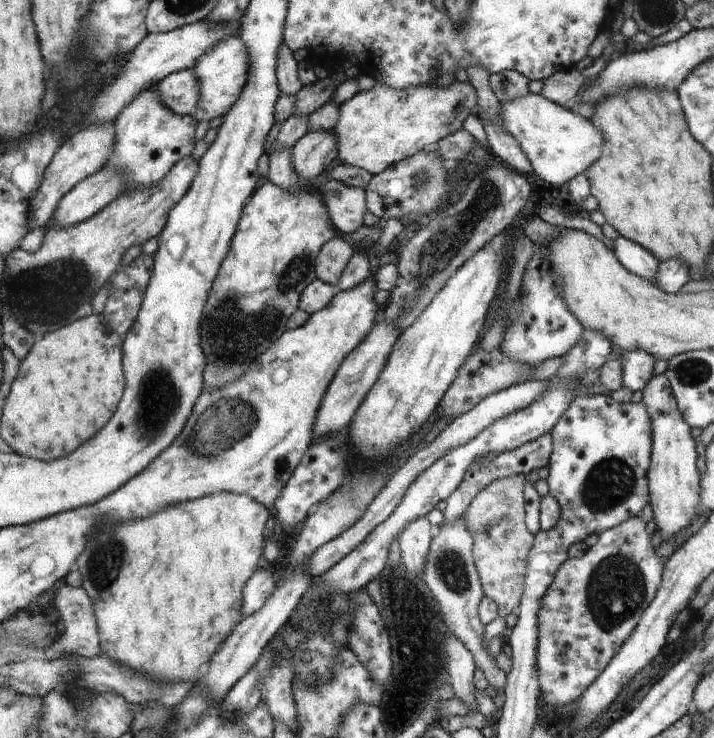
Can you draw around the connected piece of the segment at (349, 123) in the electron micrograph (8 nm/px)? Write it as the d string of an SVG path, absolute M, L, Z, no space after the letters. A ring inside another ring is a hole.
M456 80L443 87L440 85L416 85L406 90L376 83L369 90L359 91L351 99L340 104L339 117L333 128L339 144L338 158L342 163L361 168L373 176L394 163L409 159L418 151L430 150L445 136L462 130L464 120L468 115L473 114L476 108L477 89L470 81Z

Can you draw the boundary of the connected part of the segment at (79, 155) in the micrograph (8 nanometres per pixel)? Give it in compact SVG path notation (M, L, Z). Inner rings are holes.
M115 120L107 123L90 125L75 134L63 144L50 164L45 174L45 182L42 183L41 191L33 201L33 218L31 223L35 228L46 226L50 219L55 216L62 199L76 188L85 178L99 173L110 162L115 145Z

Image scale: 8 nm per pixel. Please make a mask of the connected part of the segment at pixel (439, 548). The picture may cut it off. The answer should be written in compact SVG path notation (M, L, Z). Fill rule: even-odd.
M464 515L448 524L444 523L432 537L421 578L430 588L436 602L440 604L448 628L472 653L476 668L484 673L489 685L497 690L498 699L501 700L507 686L508 676L497 665L495 658L490 656L488 650L484 650L483 647L485 625L482 624L480 617L480 604L485 596L481 577L474 562L474 542L474 536L469 531Z

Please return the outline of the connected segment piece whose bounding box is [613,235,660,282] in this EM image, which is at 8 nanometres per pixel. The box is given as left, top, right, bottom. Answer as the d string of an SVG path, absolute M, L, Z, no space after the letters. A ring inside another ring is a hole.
M622 235L613 240L613 246L624 268L652 282L660 261L651 252Z

